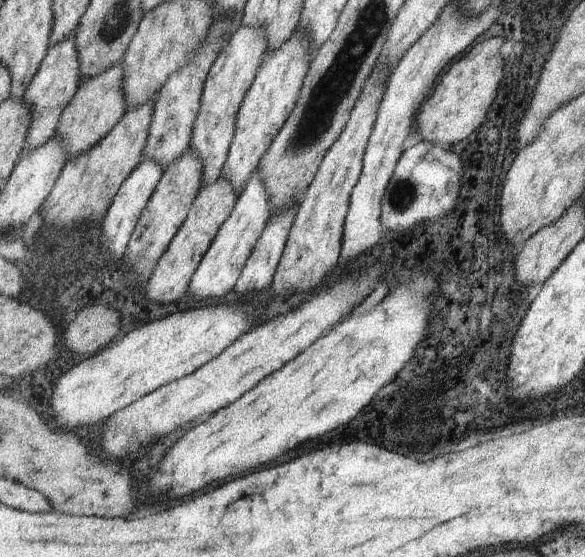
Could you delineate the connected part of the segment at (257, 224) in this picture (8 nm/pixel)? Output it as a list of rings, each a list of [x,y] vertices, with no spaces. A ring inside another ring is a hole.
[[[259,169],[253,174],[247,188],[237,199],[237,205],[227,223],[222,225],[219,235],[215,237],[212,247],[201,261],[198,271],[192,278],[187,295],[195,301],[208,301],[208,299],[220,299],[224,301],[224,295],[228,295],[234,285],[240,279],[240,273],[252,255],[258,239],[264,233],[264,227],[271,217],[269,195],[264,182],[259,177]]]

